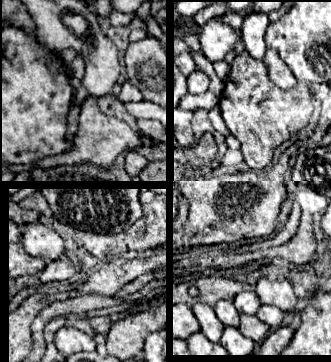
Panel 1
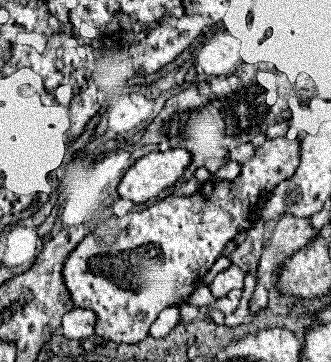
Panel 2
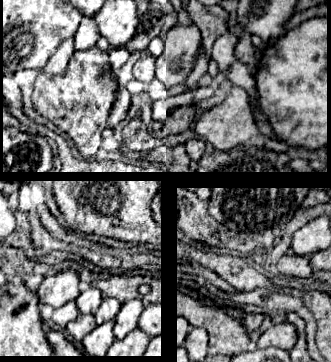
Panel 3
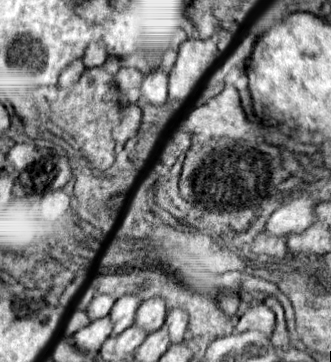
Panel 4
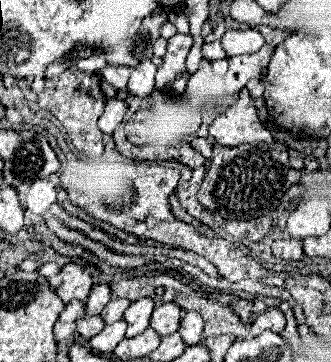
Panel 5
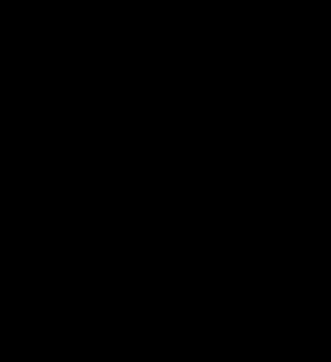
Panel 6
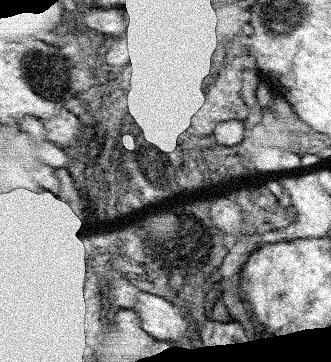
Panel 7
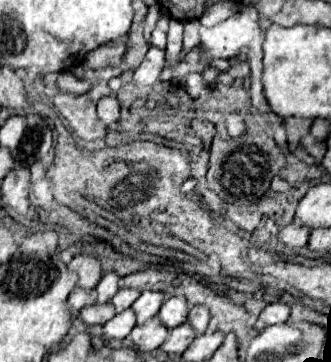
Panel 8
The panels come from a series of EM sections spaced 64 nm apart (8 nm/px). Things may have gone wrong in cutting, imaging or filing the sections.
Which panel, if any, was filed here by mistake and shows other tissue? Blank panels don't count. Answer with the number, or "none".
2

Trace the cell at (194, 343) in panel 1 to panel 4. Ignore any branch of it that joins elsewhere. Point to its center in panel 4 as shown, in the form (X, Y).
(120, 348)

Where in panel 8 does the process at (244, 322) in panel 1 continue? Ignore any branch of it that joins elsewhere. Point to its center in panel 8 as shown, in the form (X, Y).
(95, 315)

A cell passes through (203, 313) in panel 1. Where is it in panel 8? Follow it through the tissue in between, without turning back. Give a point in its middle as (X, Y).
(149, 304)

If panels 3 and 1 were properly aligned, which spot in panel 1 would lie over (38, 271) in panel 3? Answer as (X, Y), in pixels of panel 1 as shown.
(294, 269)

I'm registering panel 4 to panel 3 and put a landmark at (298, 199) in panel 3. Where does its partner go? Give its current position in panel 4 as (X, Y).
(274, 185)

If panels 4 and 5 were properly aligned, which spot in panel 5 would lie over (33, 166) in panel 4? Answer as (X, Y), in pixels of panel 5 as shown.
(16, 157)

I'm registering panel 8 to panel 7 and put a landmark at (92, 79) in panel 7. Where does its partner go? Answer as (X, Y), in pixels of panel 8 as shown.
(36, 237)

